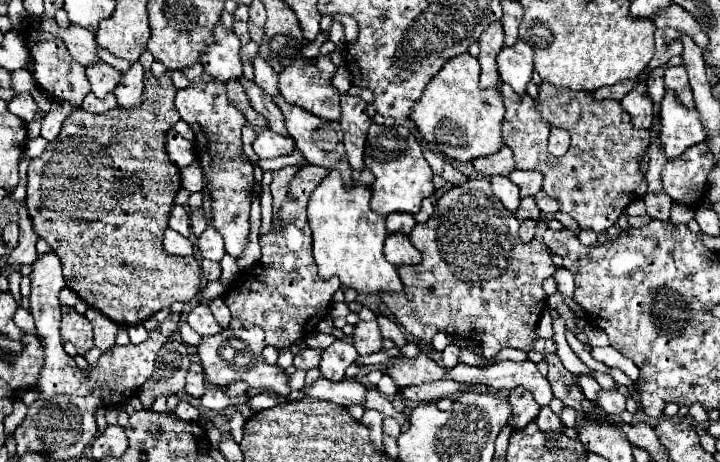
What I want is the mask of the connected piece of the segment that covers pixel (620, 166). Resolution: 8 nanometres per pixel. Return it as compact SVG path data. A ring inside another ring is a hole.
M541 81L541 85L539 85L539 99L537 99L537 101L531 99L529 95L525 95L525 97L517 95L517 93L515 93L509 85L505 85L505 83L501 85L501 93L503 93L503 101L505 101L505 117L503 117L503 129L501 129L501 131L503 131L503 141L505 141L505 145L509 145L509 147L513 149L517 169L537 169L537 171L541 171L541 173L545 175L543 191L545 191L547 195L555 197L555 199L561 203L561 211L567 213L567 215L571 215L571 217L579 223L579 229L591 229L591 231L595 231L597 235L603 233L603 231L607 231L611 225L617 223L617 219L625 213L627 205L629 205L635 197L643 197L643 195L645 195L647 185L645 185L645 179L643 179L643 175L641 175L641 165L639 165L639 163L641 163L641 159L643 159L643 155L645 155L645 151L647 151L647 147L649 147L649 143L651 143L651 135L649 135L647 129L635 129L633 123L631 123L631 117L625 113L625 109L621 109L621 105L619 105L617 101L611 101L611 99L595 101L593 97L589 97L589 93L565 93L565 91L557 89L555 85L549 85L547 81ZM551 125L555 125L555 127L565 129L565 131L571 133L571 145L569 145L569 151L567 151L563 157L553 157L553 155L547 151L547 139L549 139L549 133L551 133Z

